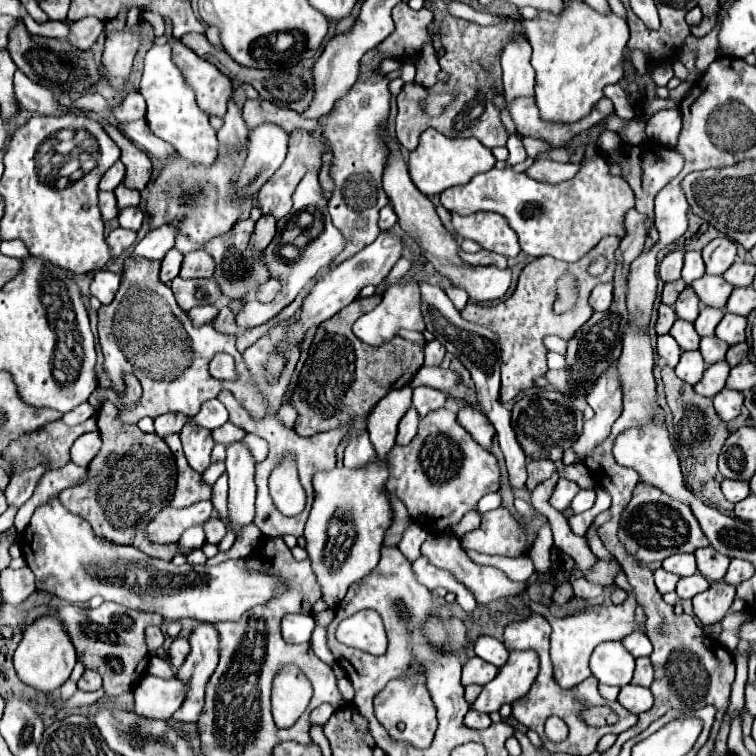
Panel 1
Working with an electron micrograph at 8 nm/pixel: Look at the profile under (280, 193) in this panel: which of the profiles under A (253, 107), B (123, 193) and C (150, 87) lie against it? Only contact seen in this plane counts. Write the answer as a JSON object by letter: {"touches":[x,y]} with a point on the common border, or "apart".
{"A":{"touches":[302,128]},"B":"apart","C":"apart"}

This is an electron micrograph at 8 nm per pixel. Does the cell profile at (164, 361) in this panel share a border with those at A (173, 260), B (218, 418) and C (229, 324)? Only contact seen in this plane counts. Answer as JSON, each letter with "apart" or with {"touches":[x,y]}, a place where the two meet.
{"A":{"touches":[159,275]},"B":{"touches":[201,405]},"C":{"touches":[222,332]}}

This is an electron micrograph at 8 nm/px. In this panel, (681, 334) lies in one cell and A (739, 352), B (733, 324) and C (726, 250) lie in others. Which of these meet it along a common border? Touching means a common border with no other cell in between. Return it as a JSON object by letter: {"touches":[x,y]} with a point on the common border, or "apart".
{"A":"apart","B":"apart","C":"apart"}

